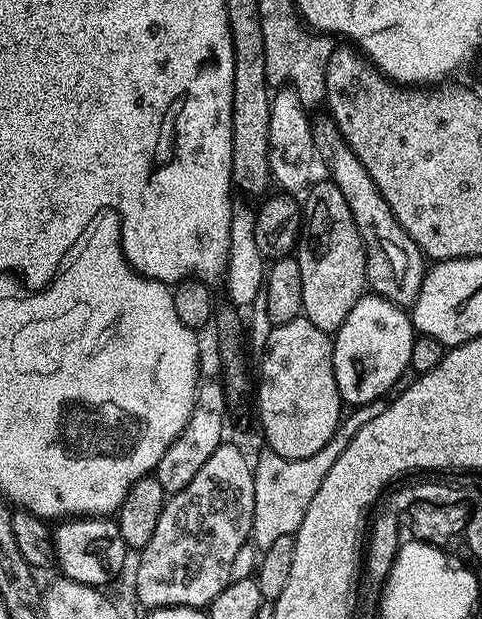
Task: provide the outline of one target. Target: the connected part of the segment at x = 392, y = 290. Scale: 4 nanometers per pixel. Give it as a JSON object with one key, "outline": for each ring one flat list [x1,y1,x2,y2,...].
{"outline":[[330,116,314,123,315,149,318,157,327,165,330,181,341,188,341,196,349,203,349,212,353,212,353,224,361,232,361,240,367,257,367,285,379,297,389,300,395,306,410,308,415,305,425,273,425,255,418,244,411,239,409,232,401,228,397,216,385,204,385,196,373,184,373,176,365,172,365,164,349,148]]}

